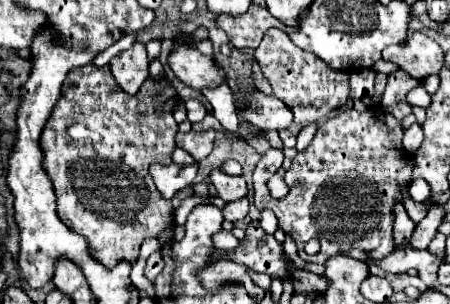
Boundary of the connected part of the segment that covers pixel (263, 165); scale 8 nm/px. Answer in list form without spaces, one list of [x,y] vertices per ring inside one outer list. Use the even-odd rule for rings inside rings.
[[[356,109],[340,111],[336,117],[324,121],[318,127],[312,143],[292,159],[290,169],[286,169],[284,173],[284,181],[290,185],[290,193],[286,197],[274,199],[266,187],[270,177],[283,164],[285,156],[282,150],[270,148],[262,155],[253,173],[254,205],[258,209],[270,207],[276,213],[280,227],[286,233],[292,233],[292,239],[296,241],[298,247],[298,255],[308,263],[324,263],[326,257],[338,253],[366,263],[382,261],[396,249],[394,233],[392,233],[392,225],[394,225],[392,207],[394,201],[400,199],[400,187],[408,185],[412,177],[412,167],[408,165],[408,153],[402,147],[402,135],[404,131],[400,127],[400,121],[396,117],[390,117],[390,113],[386,111],[370,111],[370,109],[364,113]],[[310,239],[322,241],[322,253],[308,255],[304,251],[304,245]]]

